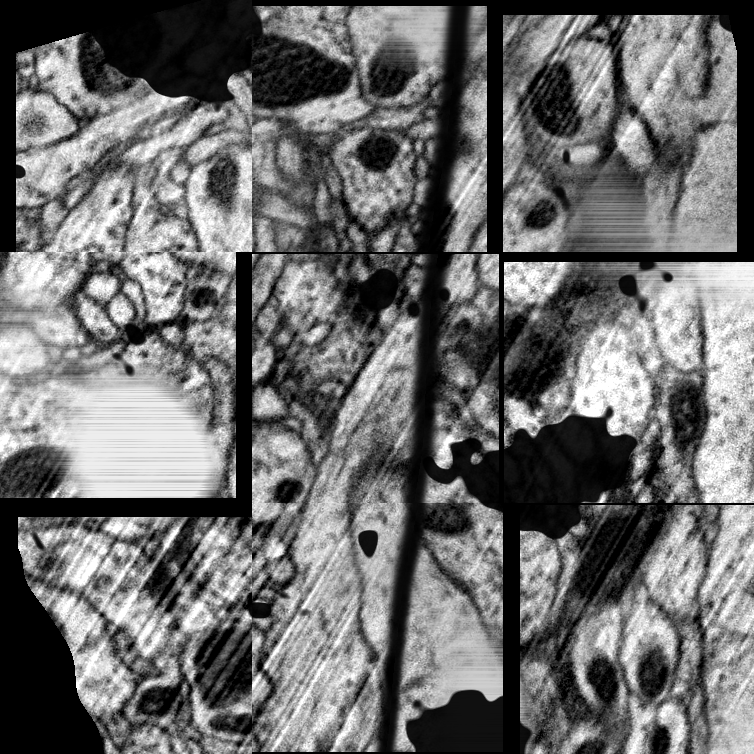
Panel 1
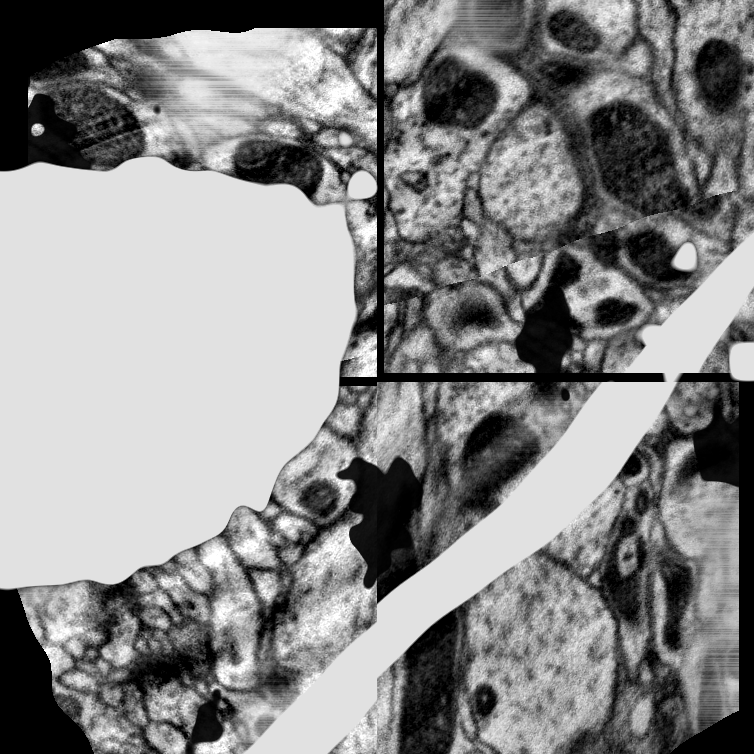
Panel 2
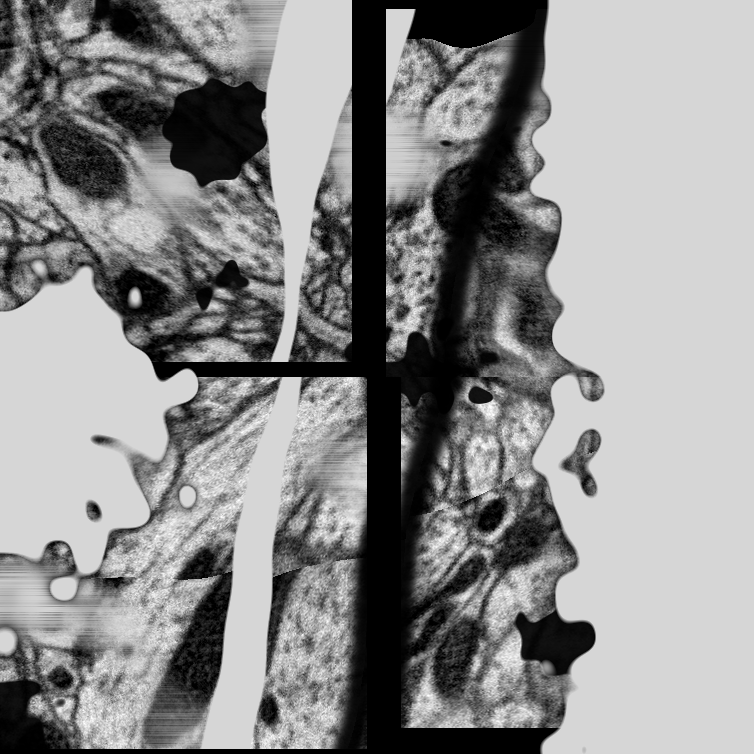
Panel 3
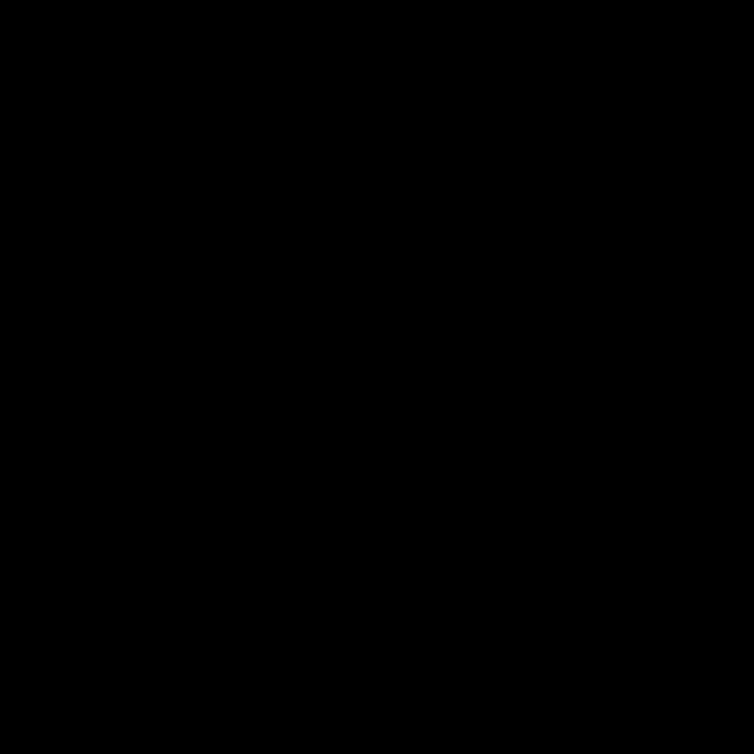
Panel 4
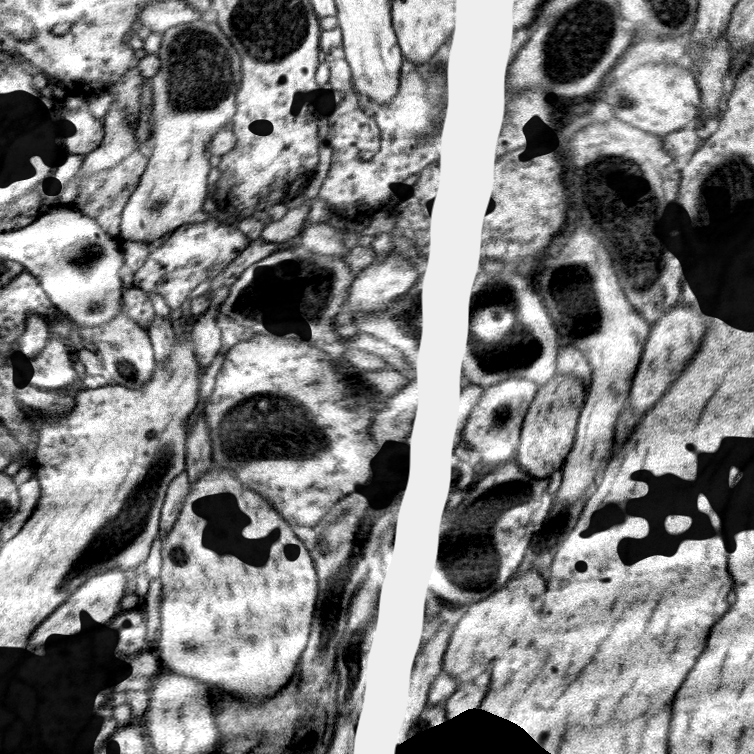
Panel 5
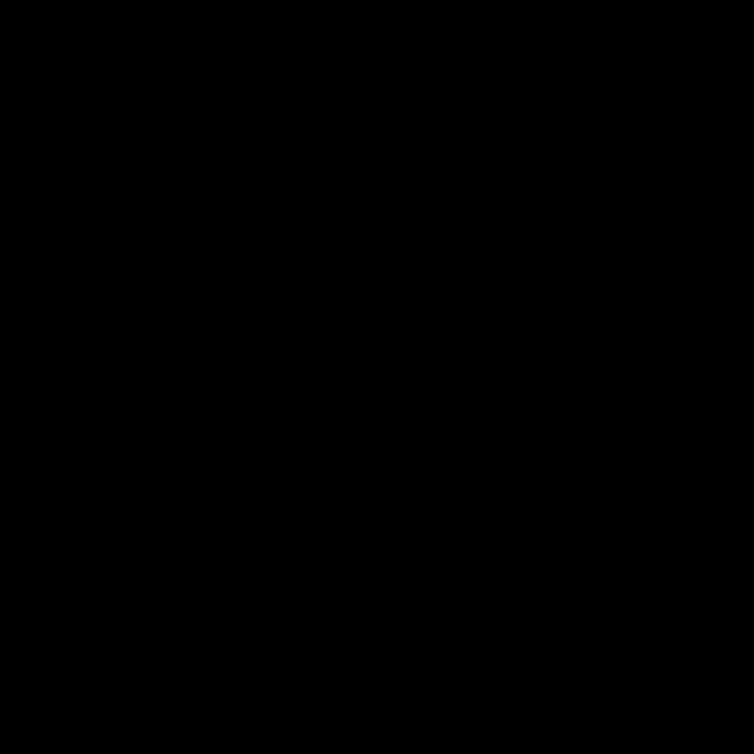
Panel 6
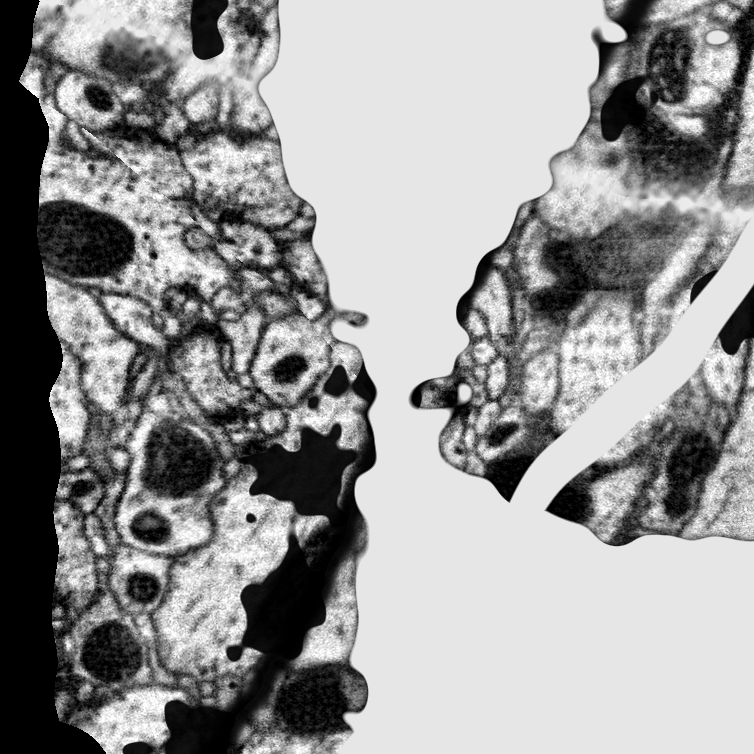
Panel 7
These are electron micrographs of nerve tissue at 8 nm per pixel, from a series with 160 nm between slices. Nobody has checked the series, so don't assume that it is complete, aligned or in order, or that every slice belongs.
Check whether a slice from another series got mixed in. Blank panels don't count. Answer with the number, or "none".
none

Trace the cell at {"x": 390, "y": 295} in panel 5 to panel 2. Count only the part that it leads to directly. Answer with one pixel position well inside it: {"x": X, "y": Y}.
{"x": 495, "y": 256}

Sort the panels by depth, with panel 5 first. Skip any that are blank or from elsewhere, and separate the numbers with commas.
5, 2, 3, 7, 1

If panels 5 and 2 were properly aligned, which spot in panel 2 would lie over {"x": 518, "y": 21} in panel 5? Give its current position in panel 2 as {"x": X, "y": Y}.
{"x": 447, "y": 20}

